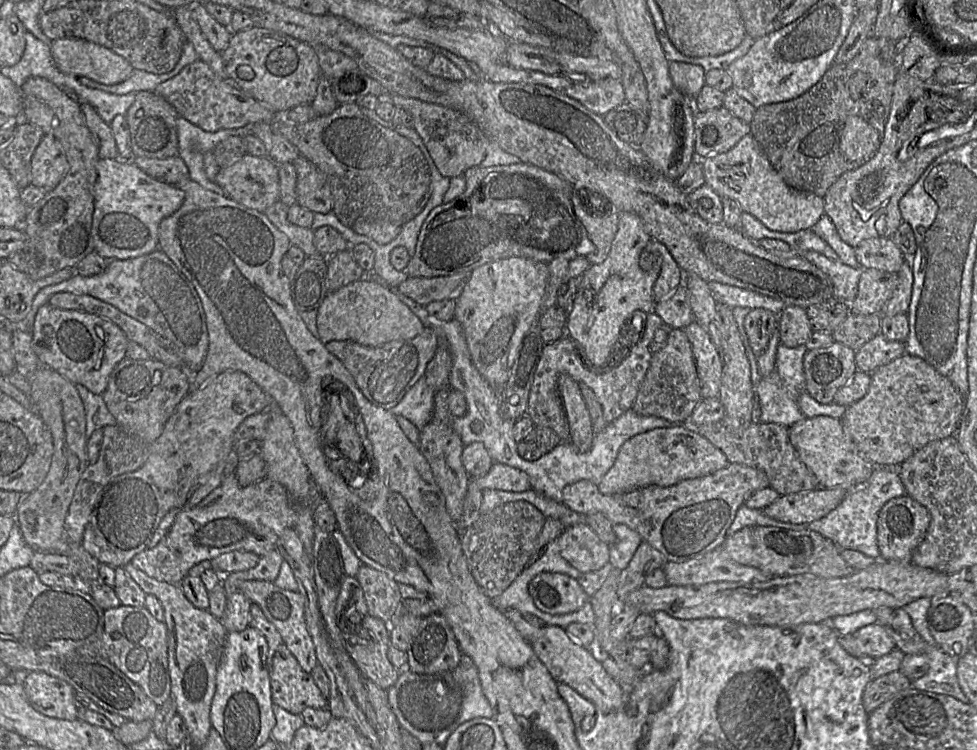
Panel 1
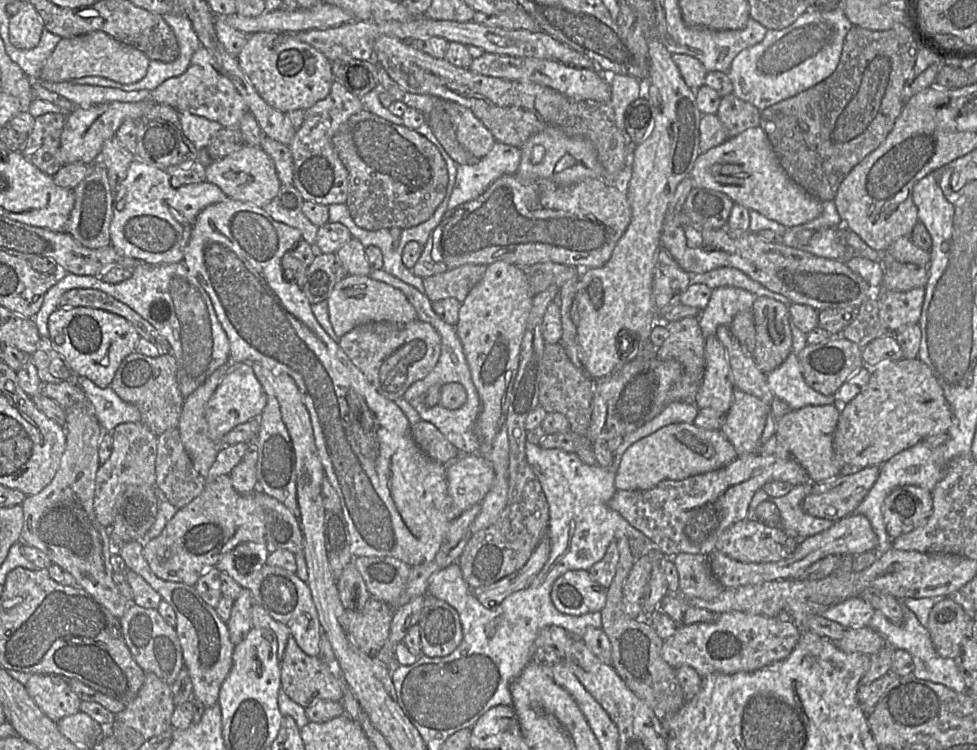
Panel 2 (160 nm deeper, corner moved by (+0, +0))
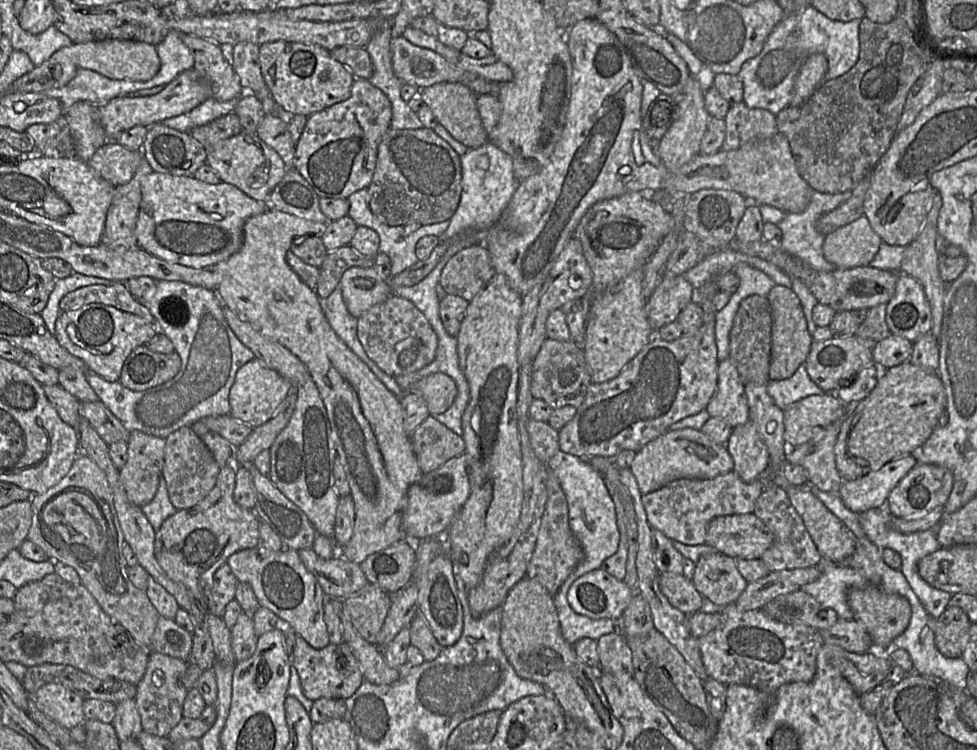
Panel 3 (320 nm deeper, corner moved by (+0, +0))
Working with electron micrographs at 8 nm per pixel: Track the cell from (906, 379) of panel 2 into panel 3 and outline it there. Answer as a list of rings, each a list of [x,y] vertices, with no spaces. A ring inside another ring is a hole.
[[[906,361],[882,370],[871,393],[864,400],[849,407],[848,413],[840,421],[840,430],[834,449],[836,468],[843,480],[855,480],[877,471],[898,457],[910,455],[924,444],[946,408],[946,394],[935,370]]]

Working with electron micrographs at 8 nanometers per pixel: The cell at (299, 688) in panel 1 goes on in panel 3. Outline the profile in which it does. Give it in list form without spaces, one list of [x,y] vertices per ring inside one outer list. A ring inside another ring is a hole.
[[[297,636],[291,655],[291,666],[298,673],[303,695],[313,702],[320,698],[346,700],[364,682],[357,659],[343,641],[339,644],[328,644],[322,649],[315,649],[302,637]]]

